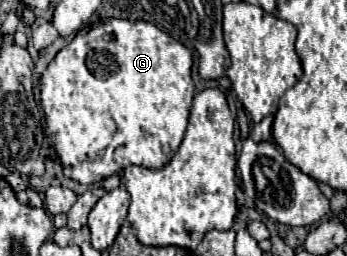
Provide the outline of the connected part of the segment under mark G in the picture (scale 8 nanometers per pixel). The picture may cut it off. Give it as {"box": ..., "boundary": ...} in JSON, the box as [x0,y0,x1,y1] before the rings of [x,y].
{"box":[40,18,195,184],"boundary":[[[109,18],[97,26],[87,26],[83,30],[77,32],[77,36],[63,46],[57,56],[51,60],[51,64],[45,68],[43,76],[40,79],[40,96],[41,108],[45,112],[45,124],[47,124],[47,134],[53,136],[53,144],[55,144],[55,152],[63,164],[63,168],[69,170],[69,176],[81,184],[95,184],[105,180],[107,176],[113,176],[115,172],[137,164],[137,166],[145,166],[145,168],[153,168],[159,170],[163,168],[175,154],[175,150],[179,148],[183,136],[185,136],[185,128],[187,128],[187,120],[189,120],[189,108],[191,108],[191,100],[195,96],[195,86],[191,80],[191,66],[193,66],[193,54],[189,48],[185,48],[181,42],[177,42],[175,38],[171,38],[167,32],[159,30],[157,26],[143,22],[143,20],[121,20],[121,18]]]}

